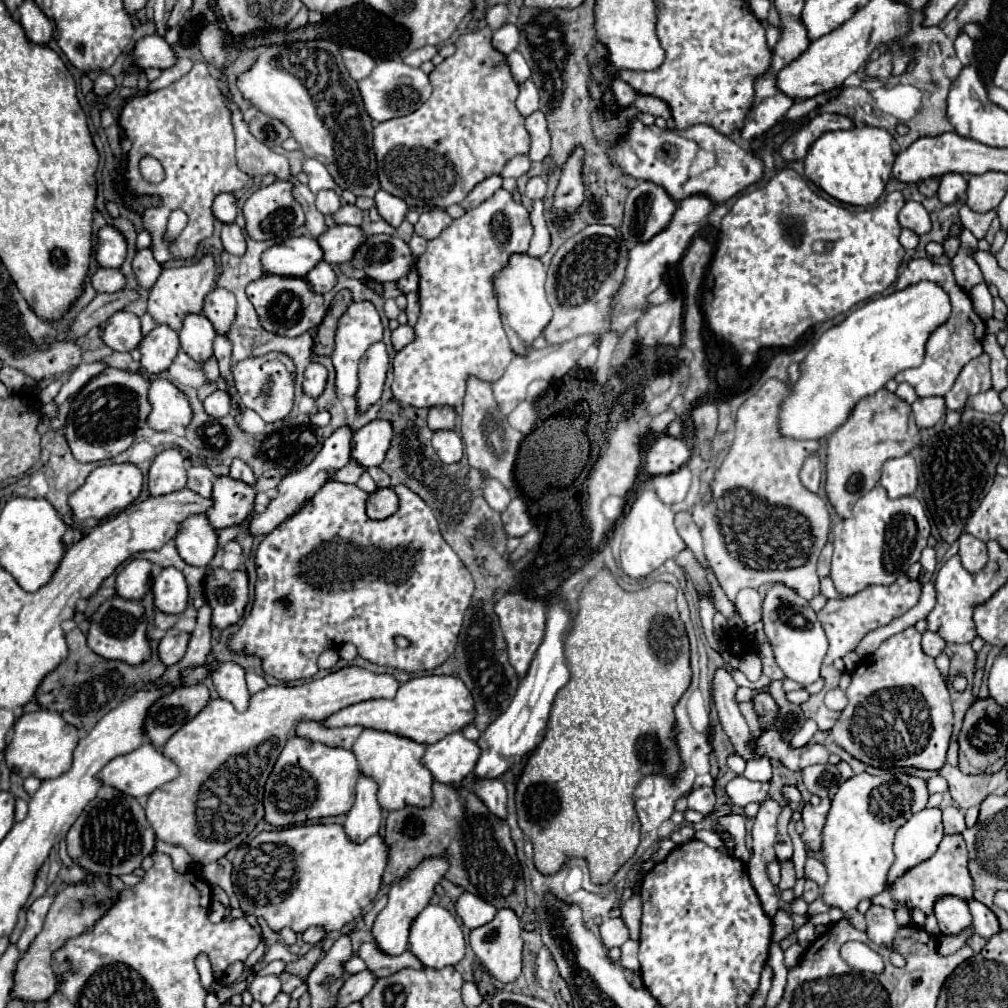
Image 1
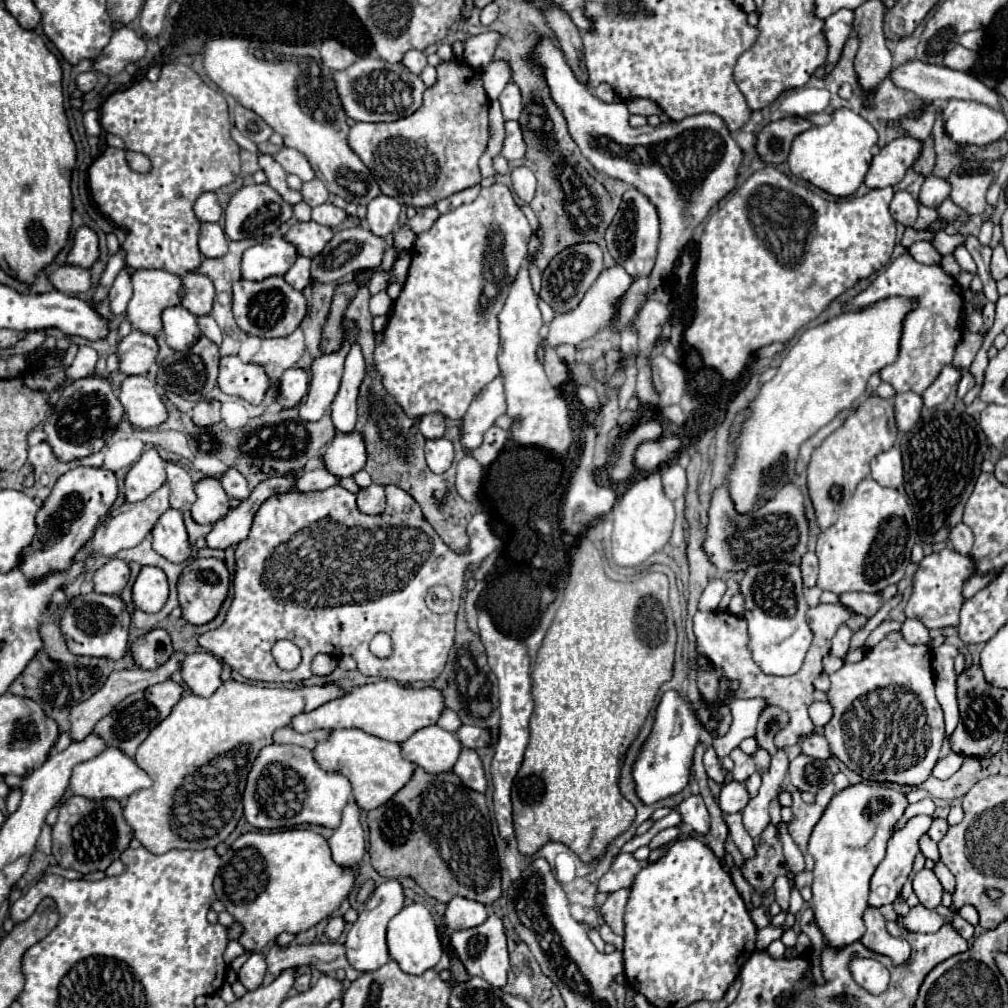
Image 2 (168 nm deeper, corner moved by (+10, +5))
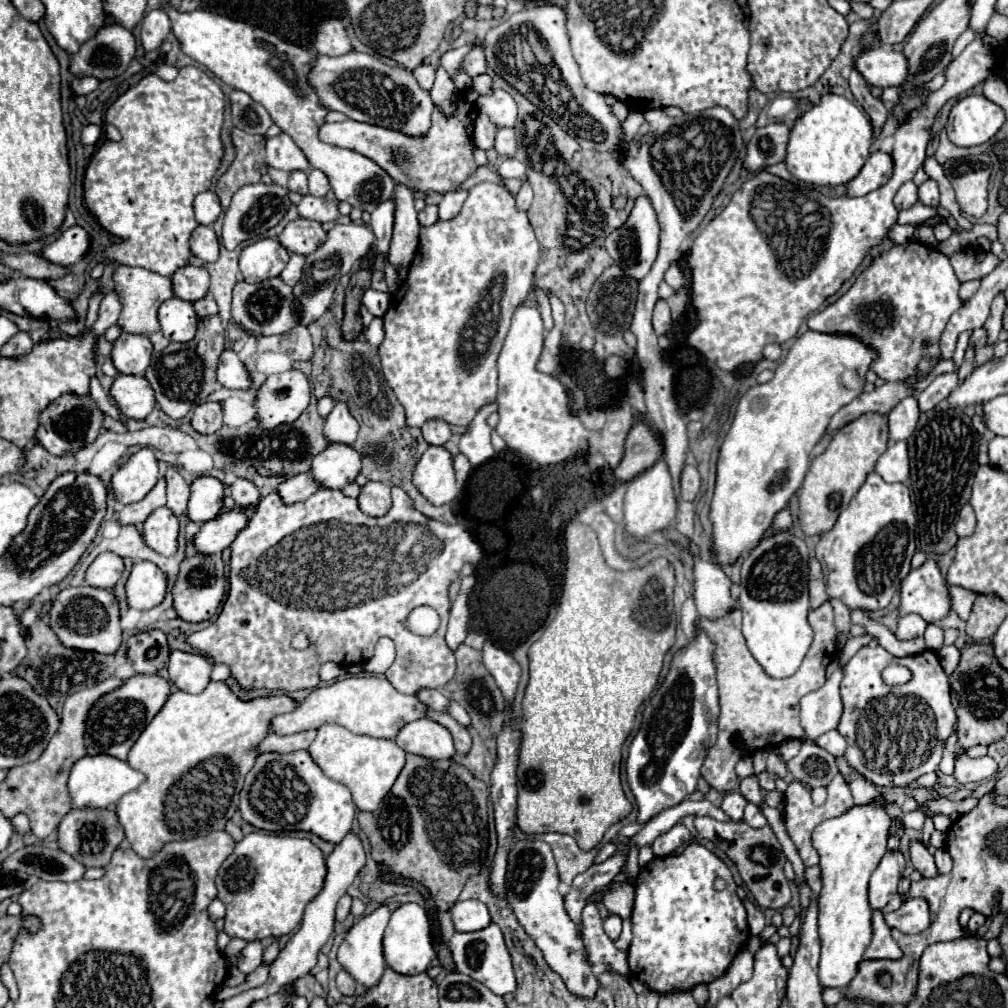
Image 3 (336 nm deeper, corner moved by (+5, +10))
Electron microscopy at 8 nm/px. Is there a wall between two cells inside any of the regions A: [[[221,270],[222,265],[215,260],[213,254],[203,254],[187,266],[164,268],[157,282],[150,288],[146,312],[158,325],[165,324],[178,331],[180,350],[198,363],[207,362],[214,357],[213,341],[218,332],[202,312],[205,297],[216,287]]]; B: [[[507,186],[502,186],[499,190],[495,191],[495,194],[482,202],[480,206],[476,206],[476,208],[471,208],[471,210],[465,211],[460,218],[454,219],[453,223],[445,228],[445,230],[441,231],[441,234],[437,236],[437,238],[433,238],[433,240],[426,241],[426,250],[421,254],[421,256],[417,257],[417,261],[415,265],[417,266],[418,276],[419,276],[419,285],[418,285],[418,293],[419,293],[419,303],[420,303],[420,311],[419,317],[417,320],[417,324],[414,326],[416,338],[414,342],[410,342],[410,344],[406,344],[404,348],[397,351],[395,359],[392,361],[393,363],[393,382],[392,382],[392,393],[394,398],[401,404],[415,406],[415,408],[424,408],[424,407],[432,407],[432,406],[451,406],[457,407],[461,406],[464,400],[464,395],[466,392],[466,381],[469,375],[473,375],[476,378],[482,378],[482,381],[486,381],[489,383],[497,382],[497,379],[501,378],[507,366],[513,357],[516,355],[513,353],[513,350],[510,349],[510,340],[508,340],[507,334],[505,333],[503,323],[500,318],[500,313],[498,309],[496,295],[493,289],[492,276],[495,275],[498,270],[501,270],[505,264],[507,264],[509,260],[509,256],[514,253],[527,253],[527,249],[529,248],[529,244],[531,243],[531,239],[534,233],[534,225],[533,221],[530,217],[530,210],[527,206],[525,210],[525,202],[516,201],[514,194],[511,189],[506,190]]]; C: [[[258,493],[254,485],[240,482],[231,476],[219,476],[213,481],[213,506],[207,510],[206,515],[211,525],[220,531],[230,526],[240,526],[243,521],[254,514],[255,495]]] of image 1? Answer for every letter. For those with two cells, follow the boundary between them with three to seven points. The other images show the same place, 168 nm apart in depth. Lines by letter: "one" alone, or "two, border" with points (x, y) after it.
A: two, border (201, 313), (189, 313), (182, 320), (181, 327), (177, 330)
B: one
C: one

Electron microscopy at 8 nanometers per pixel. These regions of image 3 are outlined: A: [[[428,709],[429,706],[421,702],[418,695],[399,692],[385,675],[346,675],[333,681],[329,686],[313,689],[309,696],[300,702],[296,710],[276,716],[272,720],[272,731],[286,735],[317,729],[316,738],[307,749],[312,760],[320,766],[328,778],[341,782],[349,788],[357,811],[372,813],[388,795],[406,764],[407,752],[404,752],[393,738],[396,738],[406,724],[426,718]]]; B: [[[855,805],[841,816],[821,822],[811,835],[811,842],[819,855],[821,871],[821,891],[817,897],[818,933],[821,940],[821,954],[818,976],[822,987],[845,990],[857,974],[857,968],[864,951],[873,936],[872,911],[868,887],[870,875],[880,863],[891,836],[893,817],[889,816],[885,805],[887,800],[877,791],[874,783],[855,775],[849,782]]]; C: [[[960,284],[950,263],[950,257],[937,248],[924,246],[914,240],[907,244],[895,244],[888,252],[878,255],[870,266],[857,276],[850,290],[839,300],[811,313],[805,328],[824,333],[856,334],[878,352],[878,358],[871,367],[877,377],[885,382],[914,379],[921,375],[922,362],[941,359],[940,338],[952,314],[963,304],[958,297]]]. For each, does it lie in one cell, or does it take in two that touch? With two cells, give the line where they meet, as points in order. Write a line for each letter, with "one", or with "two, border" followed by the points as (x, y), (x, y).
A: two, border (317, 729), (324, 723), (333, 722), (339, 723), (356, 733), (392, 739)
B: two, border (881, 796), (877, 796), (867, 803), (855, 805)
C: one

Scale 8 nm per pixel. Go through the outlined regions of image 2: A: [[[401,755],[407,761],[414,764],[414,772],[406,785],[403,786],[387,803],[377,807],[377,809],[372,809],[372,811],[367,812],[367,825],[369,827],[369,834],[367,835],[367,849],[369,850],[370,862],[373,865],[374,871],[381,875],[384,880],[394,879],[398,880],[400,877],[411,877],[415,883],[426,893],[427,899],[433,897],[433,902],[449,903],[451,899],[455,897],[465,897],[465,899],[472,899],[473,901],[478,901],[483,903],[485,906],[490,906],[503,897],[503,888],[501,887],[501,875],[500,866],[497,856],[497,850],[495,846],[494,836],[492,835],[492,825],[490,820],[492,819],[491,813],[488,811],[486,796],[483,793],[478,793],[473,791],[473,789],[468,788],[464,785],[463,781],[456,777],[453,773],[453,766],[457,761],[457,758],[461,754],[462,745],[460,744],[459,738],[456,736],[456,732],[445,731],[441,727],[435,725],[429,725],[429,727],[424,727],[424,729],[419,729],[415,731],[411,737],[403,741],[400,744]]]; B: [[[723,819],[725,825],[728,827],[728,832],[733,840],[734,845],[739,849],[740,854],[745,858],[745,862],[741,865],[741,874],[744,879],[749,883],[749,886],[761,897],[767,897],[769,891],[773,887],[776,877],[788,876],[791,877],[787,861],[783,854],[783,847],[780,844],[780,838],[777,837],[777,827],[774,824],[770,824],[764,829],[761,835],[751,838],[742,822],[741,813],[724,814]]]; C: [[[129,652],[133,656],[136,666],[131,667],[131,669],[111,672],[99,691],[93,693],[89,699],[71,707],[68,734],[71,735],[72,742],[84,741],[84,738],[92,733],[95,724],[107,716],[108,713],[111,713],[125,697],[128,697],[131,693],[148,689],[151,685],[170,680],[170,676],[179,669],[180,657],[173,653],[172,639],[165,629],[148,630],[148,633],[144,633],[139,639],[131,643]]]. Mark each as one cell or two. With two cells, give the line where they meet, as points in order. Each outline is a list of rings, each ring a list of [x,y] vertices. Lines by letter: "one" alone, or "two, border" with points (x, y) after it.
A: two, border (414, 766), (420, 766), (427, 772), (432, 773), (452, 770)
B: two, border (753, 838), (754, 854), (745, 858)
C: two, border (173, 653), (163, 664), (151, 670), (136, 666)

